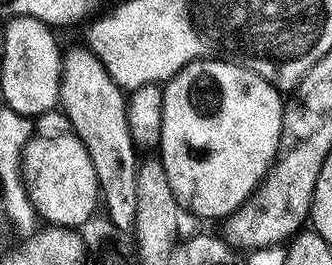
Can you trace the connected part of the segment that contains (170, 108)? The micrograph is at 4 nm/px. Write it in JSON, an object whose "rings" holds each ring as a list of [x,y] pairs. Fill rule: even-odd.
{"rings":[[[231,59],[190,61],[162,88],[164,103],[157,153],[163,158],[173,195],[186,212],[188,209],[199,217],[230,217],[250,200],[279,155],[285,108],[284,98],[279,98],[280,90],[253,70],[234,65]]]}

